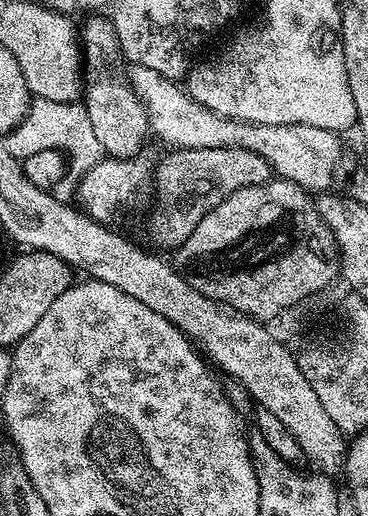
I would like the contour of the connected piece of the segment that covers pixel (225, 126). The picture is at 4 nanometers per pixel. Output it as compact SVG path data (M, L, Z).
M130 65L128 67L127 81L129 87L139 96L145 106L149 117L149 124L154 135L158 134L165 142L170 142L171 147L180 149L199 148L243 148L263 156L267 160L272 173L278 179L299 184L307 192L329 192L334 189L333 181L337 178L337 169L341 166L341 138L340 133L315 128L311 124L255 124L254 122L240 122L234 118L224 118L211 108L199 104L184 89L181 90L174 79L159 76L159 72L151 68Z

